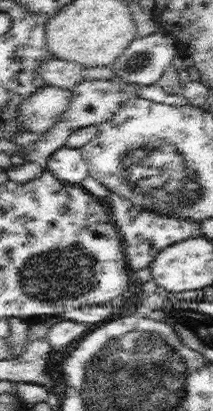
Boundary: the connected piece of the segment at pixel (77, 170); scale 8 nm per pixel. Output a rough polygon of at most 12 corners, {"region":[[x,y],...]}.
{"region":[[66,146],[52,156],[49,168],[69,184],[90,175],[83,148]]}

